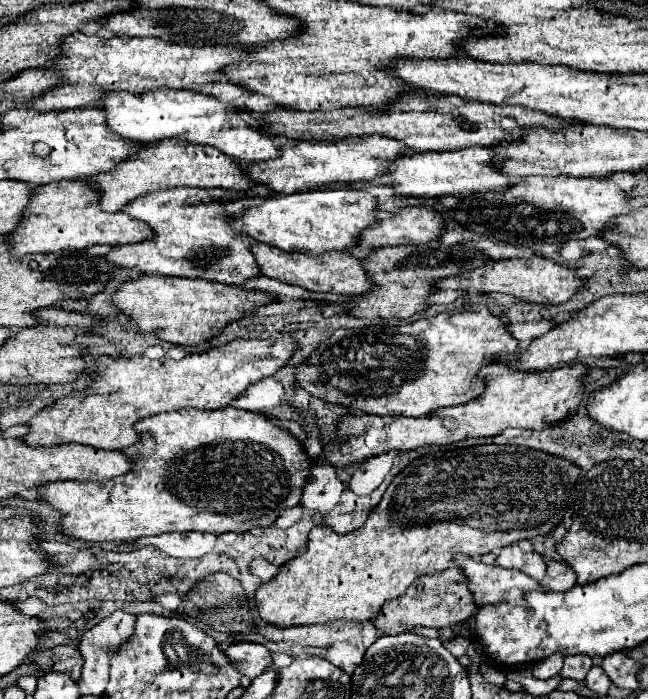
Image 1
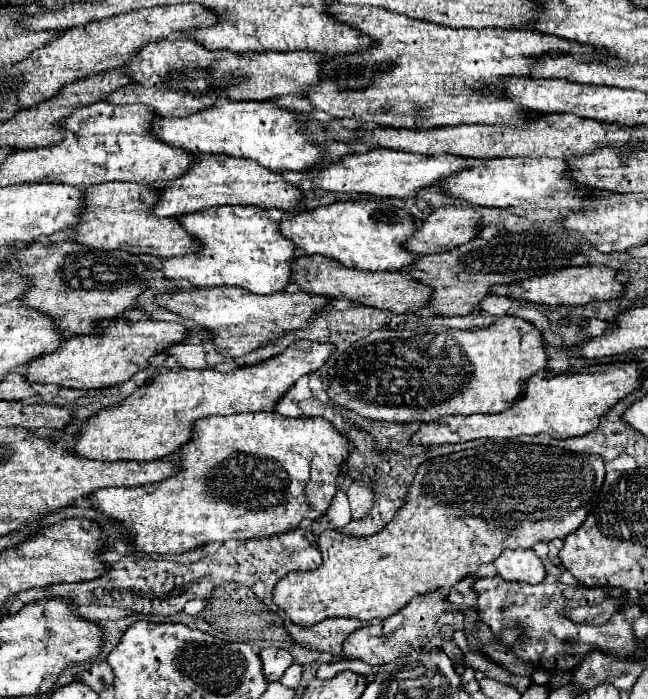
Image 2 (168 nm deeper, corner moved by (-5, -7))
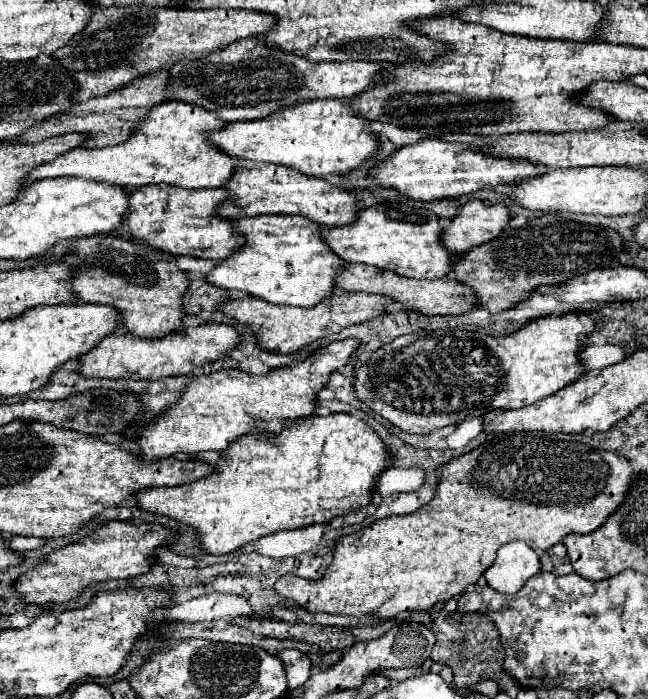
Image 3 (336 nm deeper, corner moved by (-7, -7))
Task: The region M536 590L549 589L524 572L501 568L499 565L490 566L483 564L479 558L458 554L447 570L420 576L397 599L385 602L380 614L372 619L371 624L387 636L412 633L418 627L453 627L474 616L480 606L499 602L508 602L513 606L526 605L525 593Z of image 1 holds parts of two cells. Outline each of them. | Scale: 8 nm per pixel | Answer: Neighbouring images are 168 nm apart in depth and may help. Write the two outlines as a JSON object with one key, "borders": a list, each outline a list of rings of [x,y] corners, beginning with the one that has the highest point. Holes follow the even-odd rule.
{"borders":[[[[463,554],[455,555],[451,566],[458,567],[464,571],[464,576],[469,581],[469,590],[472,592],[473,602],[477,607],[499,604],[499,602],[508,602],[513,606],[526,605],[525,593],[536,590],[549,590],[546,585],[542,585],[534,578],[525,575],[524,572],[516,569],[501,568],[499,565],[483,564],[479,558],[471,558]]],[[[450,566],[445,571],[417,578],[397,599],[385,602],[380,614],[372,619],[371,624],[387,636],[397,636],[412,633],[418,627],[437,629],[453,627],[455,624],[464,623],[477,611],[478,607],[473,602],[469,581],[464,576],[464,571]]]]}

